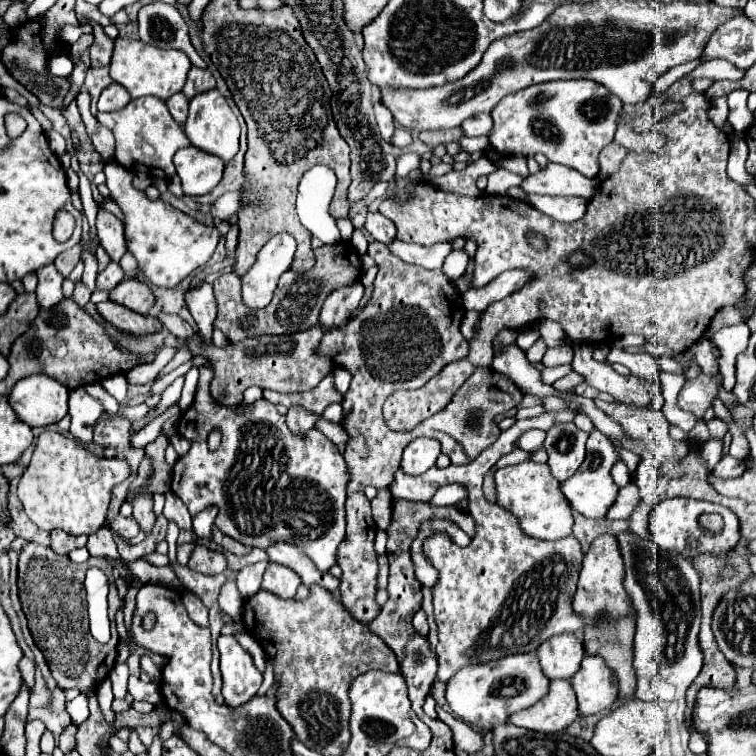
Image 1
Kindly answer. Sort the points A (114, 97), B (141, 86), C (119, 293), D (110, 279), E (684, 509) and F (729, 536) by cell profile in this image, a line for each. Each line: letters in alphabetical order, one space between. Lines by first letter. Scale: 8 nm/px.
A
B
C
D
E F

